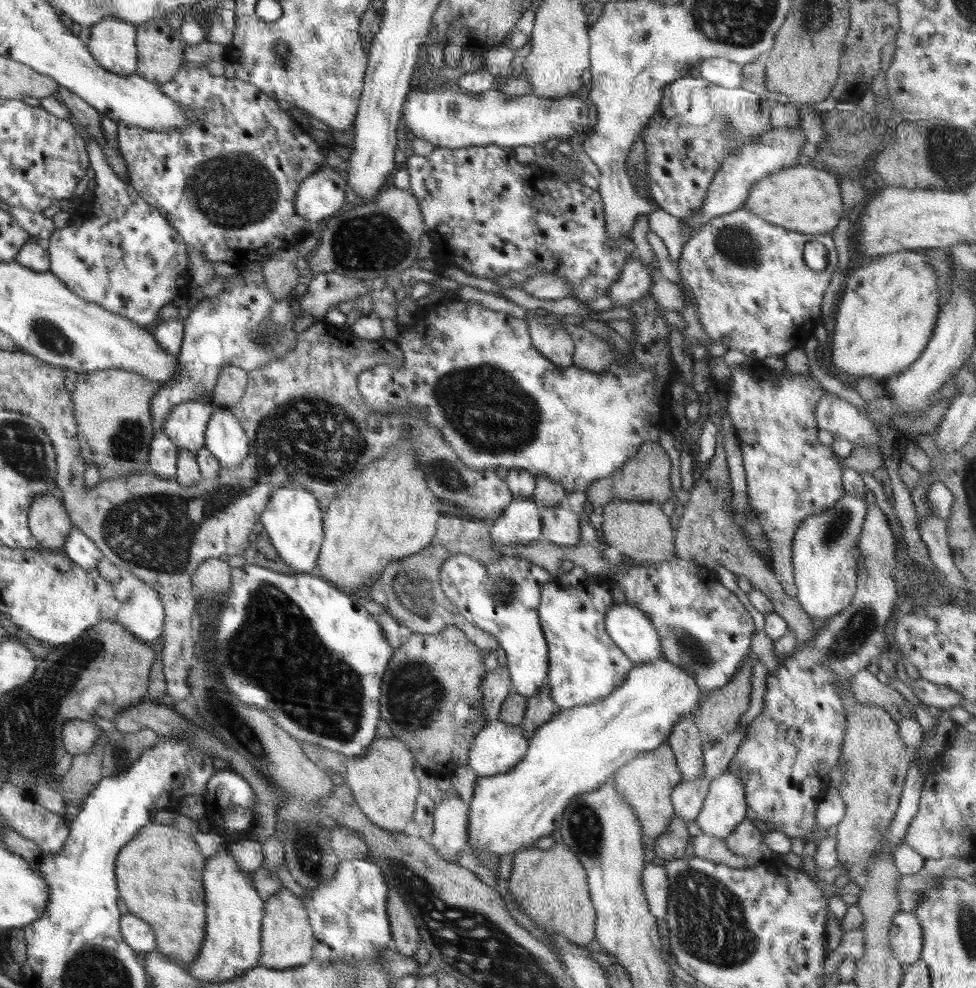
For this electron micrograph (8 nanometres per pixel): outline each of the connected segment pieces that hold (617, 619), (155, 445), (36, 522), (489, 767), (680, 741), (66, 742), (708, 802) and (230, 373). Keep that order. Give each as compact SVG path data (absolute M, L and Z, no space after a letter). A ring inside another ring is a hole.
M615 604L606 612L604 628L634 666L660 657L660 639L649 616L636 605Z
M158 431L151 442L150 471L163 479L174 479L177 470L178 447Z
M55 491L37 496L30 510L30 529L42 549L61 552L73 524L59 494Z
M488 722L471 745L467 765L479 777L505 774L519 764L528 748L529 741L520 726Z
M693 714L678 722L667 741L684 781L694 781L704 775L704 738L696 727L695 718Z
M69 721L63 727L63 746L74 756L90 751L99 740L102 730L92 722Z
M724 771L709 785L700 814L695 818L702 833L725 840L748 812L744 784L735 773Z
M235 365L224 367L219 371L218 380L213 390L217 410L230 410L244 394L248 384L248 372Z

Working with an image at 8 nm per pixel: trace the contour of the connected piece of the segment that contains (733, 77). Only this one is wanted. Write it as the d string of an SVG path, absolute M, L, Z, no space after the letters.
M728 58L704 59L700 63L700 76L726 88L742 86L742 69L744 65L728 60Z

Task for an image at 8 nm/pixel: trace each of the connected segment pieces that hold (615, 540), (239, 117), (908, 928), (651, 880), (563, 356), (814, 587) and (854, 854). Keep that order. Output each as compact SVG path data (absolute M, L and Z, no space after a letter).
M614 501L597 509L602 514L600 540L606 546L613 546L634 563L656 564L669 561L676 556L676 531L671 527L670 517L657 503L640 503L638 501Z
M185 61L178 67L178 71L174 73L172 79L166 83L158 84L160 90L174 100L178 106L186 106L188 110L196 112L198 121L192 121L192 125L186 127L172 127L168 131L154 131L142 127L117 123L118 125L118 148L128 167L128 183L140 193L148 204L164 216L164 219L174 228L175 232L181 237L184 243L191 244L197 252L201 253L208 261L215 263L216 261L233 264L240 269L244 269L247 265L253 263L262 264L269 260L269 257L278 250L294 247L301 242L301 239L309 233L315 233L321 228L322 224L311 224L296 213L294 208L294 200L298 186L308 178L314 170L324 162L324 150L320 148L318 143L310 137L309 133L300 128L289 114L289 110L284 108L282 103L275 101L273 98L266 96L257 86L244 82L239 78L226 78L222 76L214 76L208 71L205 63L189 63Z
M898 911L892 919L889 936L892 956L904 967L921 959L924 944L920 920L913 912Z
M648 861L642 870L642 888L649 911L657 918L664 918L668 906L668 879L664 866Z
M530 316L526 321L533 345L542 356L556 366L563 368L573 366L575 344L566 329L542 325L535 316Z
M844 492L837 504L820 514L804 518L792 540L792 566L797 601L813 620L826 621L842 612L854 598L857 589L857 563L852 549L859 543L866 520L865 499Z
M850 681L832 682L840 696L845 715L846 729L841 745L840 760L843 767L843 782L839 795L846 804L844 817L837 824L837 860L842 861L850 881L860 880L868 859L885 836L897 808L911 766L912 755L899 736L899 724L892 720L885 706L863 705L852 697Z

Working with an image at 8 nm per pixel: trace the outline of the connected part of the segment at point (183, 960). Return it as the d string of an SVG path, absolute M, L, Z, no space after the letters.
M149 824L135 838L132 844L128 844L128 848L122 849L116 859L120 898L126 902L130 914L140 916L152 926L155 950L188 967L198 956L206 932L205 890L202 880L206 858L194 844L194 837L189 832L176 830L170 825Z

